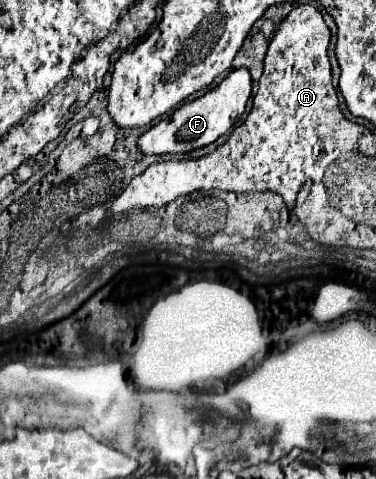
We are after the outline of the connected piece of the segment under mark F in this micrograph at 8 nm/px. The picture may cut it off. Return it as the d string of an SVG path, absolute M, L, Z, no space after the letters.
M247 67L233 69L221 83L219 87L211 89L203 97L181 105L173 115L161 119L157 125L153 125L147 133L139 137L139 149L145 155L179 155L179 153L189 153L199 147L207 147L213 141L217 141L221 135L225 135L235 121L243 115L245 105L251 97L253 89L253 79Z

